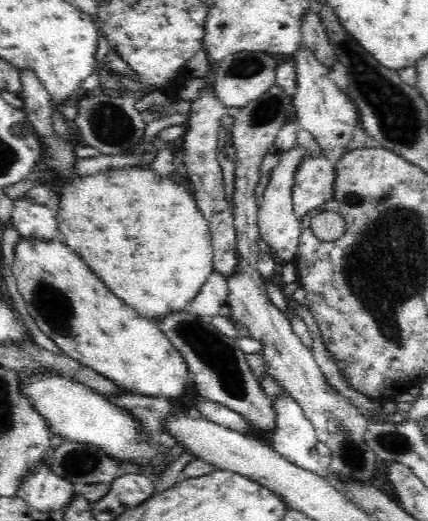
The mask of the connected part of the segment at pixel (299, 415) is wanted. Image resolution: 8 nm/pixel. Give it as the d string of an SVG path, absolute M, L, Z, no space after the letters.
M275 396L272 398L273 407L276 413L276 428L273 435L269 437L269 445L279 452L283 459L290 461L293 465L307 469L309 471L324 473L327 469L328 458L323 457L315 445L318 439L313 424L307 419L302 407L291 396Z

